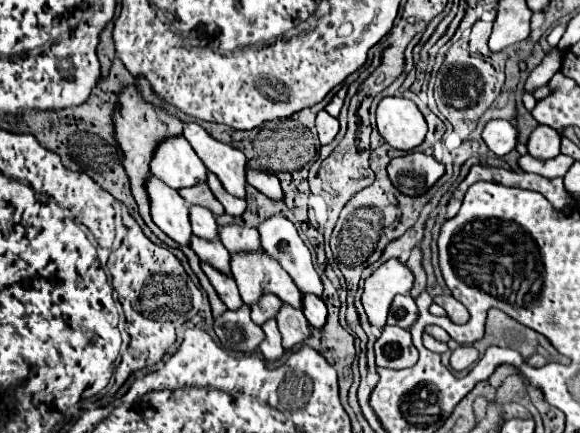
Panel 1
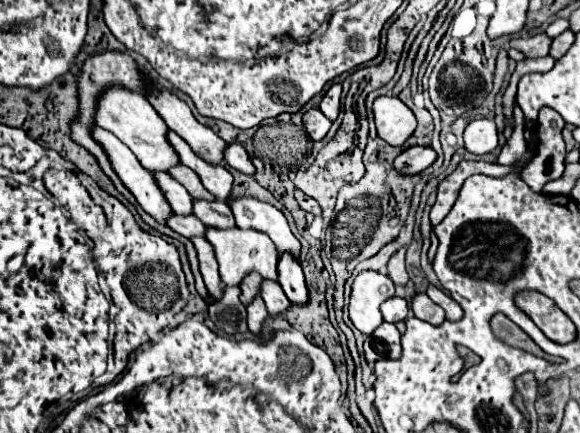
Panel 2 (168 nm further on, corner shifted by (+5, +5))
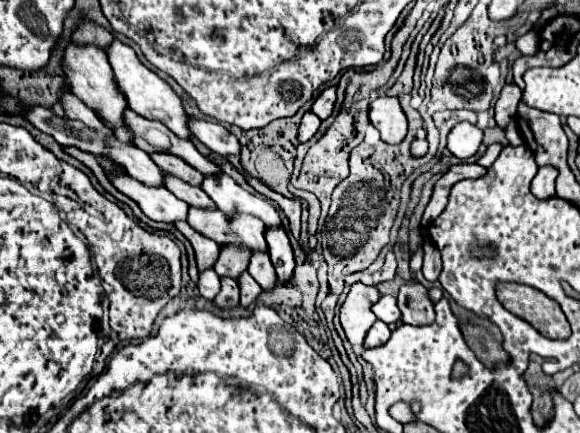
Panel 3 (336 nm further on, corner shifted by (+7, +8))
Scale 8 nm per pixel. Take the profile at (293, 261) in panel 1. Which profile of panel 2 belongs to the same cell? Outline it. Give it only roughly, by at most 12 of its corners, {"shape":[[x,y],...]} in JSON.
{"shape":[[240,197],[230,209],[240,229],[266,233],[278,255],[300,261],[300,241],[274,205]]}

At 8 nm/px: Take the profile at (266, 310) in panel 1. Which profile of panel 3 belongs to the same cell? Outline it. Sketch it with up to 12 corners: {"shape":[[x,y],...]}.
{"shape":[[242,244],[222,246],[214,270],[238,280],[248,268],[250,250]]}

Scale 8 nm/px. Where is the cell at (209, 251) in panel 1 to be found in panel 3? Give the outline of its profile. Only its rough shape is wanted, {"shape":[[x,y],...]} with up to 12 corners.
{"shape":[[106,172],[118,192],[156,222],[186,220],[188,204],[164,186]]}

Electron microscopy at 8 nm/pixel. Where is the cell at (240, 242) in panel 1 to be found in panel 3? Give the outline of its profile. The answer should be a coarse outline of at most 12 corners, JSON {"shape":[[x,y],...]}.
{"shape":[[164,174],[164,188],[196,208],[214,208],[200,186]]}

